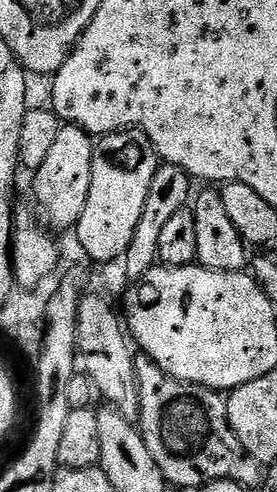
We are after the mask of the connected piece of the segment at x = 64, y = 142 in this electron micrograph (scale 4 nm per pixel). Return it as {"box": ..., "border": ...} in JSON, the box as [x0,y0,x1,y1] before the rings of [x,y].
{"box":[33,124,95,231],"border":[[[63,124],[60,133],[56,136],[56,141],[50,149],[49,155],[44,159],[44,164],[40,164],[38,170],[33,171],[34,178],[34,198],[38,201],[38,206],[42,209],[40,218],[51,231],[58,230],[73,231],[80,220],[80,212],[84,212],[84,204],[88,204],[88,188],[92,184],[92,160],[94,159],[95,139],[87,132],[81,130],[79,126]]]}

